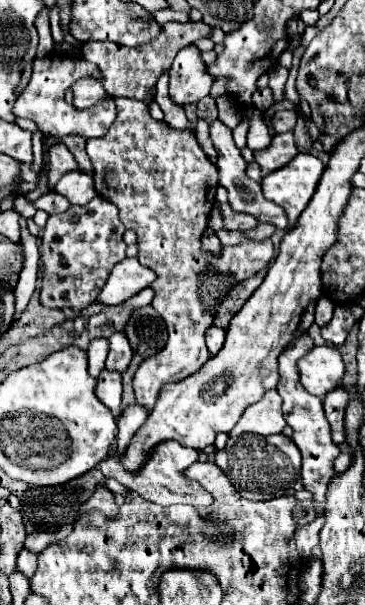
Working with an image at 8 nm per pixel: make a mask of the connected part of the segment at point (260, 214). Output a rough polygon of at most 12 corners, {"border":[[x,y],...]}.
{"border":[[220,121],[210,125],[220,185],[238,213],[286,229],[282,207],[246,175],[248,163]]}

